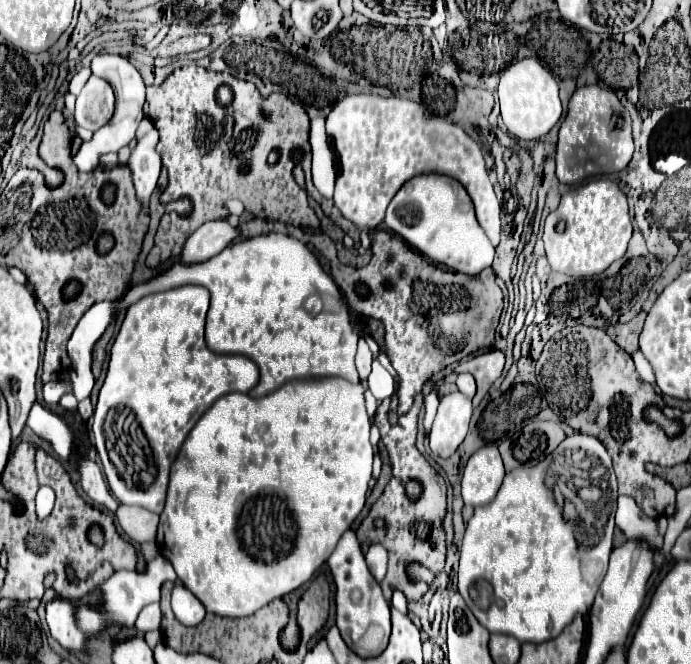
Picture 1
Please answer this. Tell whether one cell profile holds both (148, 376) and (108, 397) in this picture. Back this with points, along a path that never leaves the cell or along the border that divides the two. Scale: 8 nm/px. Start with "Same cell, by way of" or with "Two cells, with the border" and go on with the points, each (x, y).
Same cell, by way of (128, 389)

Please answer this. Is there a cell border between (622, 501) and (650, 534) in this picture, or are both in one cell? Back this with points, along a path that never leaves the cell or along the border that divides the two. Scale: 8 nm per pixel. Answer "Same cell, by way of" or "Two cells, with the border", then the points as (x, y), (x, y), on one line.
Same cell, by way of (647, 531)

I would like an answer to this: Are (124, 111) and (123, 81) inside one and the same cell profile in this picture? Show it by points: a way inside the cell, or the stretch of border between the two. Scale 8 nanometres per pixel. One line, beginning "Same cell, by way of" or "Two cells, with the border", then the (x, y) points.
Same cell, by way of (129, 96)

